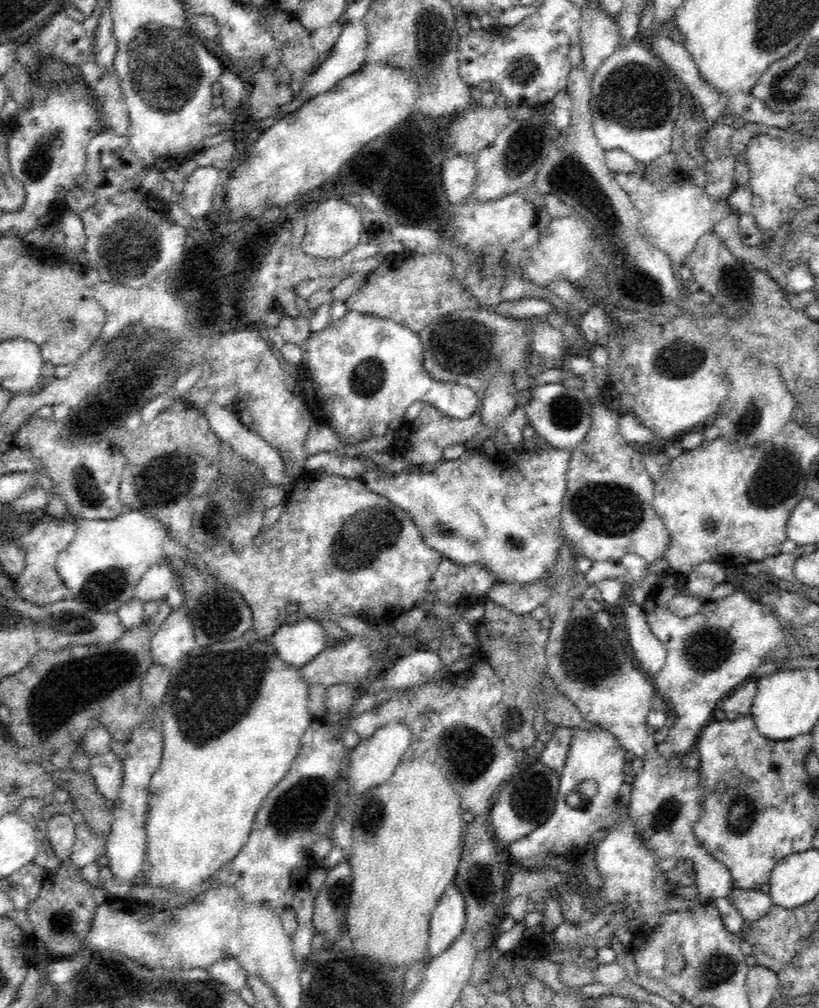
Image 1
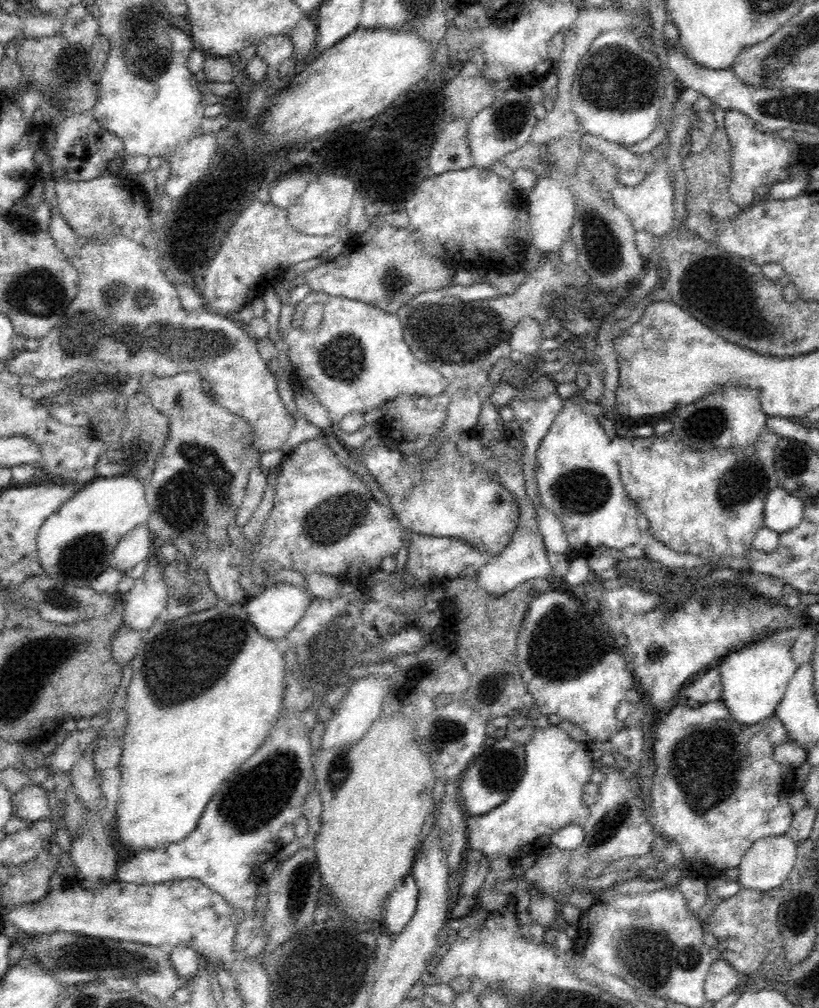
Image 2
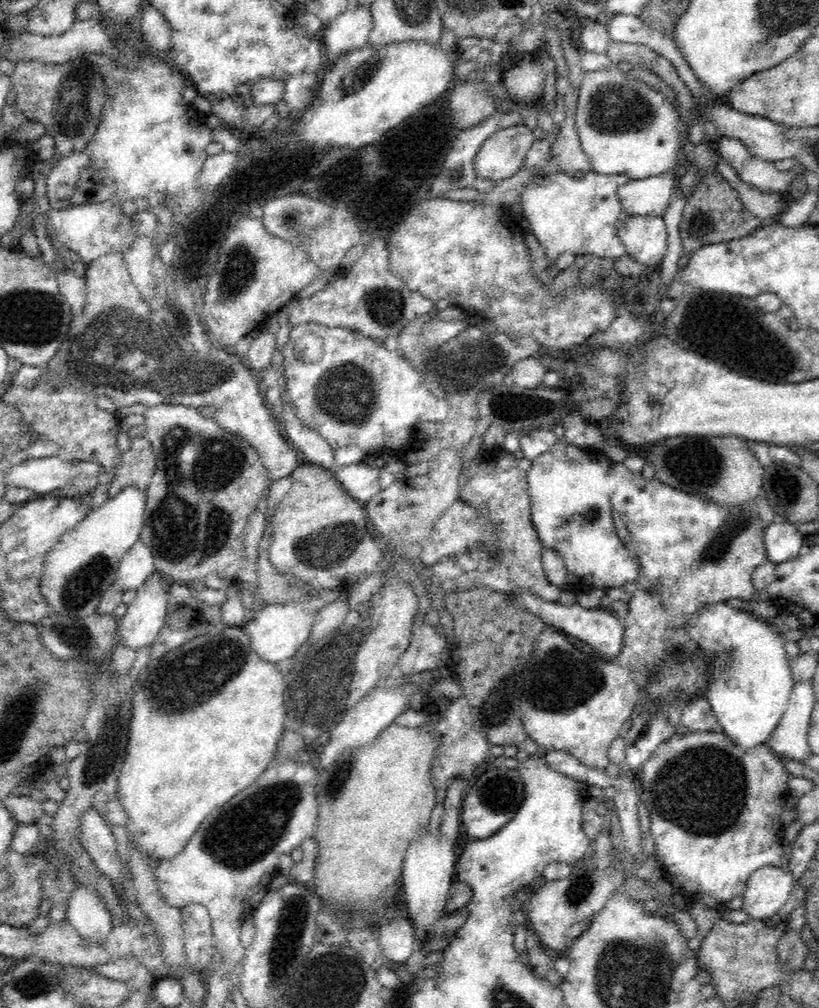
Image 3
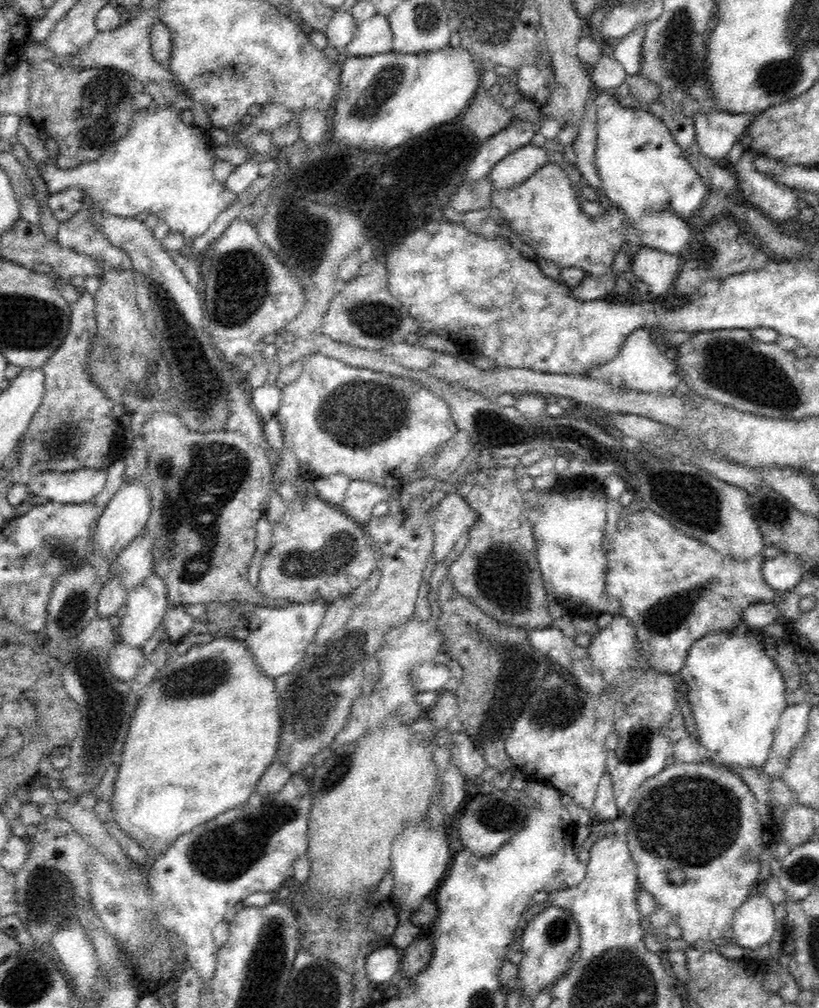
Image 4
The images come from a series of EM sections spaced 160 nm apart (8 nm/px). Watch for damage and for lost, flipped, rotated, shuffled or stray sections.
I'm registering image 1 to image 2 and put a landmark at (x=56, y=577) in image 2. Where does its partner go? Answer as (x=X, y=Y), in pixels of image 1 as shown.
(x=86, y=607)

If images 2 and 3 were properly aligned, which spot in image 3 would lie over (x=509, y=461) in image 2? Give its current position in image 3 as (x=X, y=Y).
(x=506, y=489)

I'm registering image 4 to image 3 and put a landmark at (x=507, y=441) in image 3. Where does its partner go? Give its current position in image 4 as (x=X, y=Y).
(x=507, y=463)

